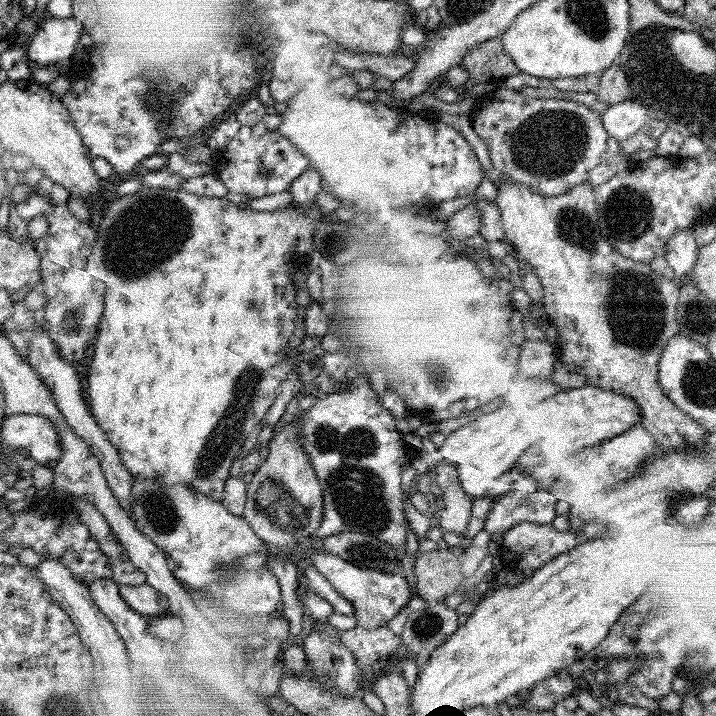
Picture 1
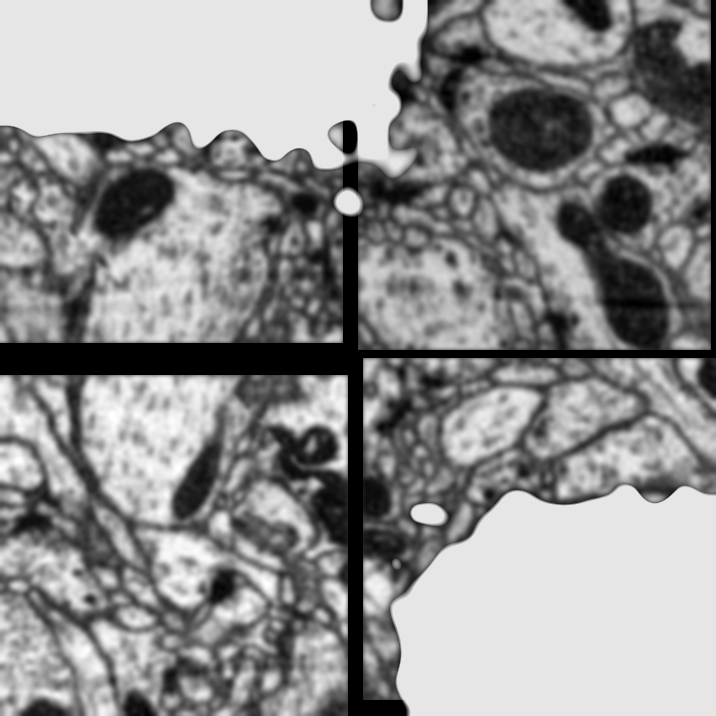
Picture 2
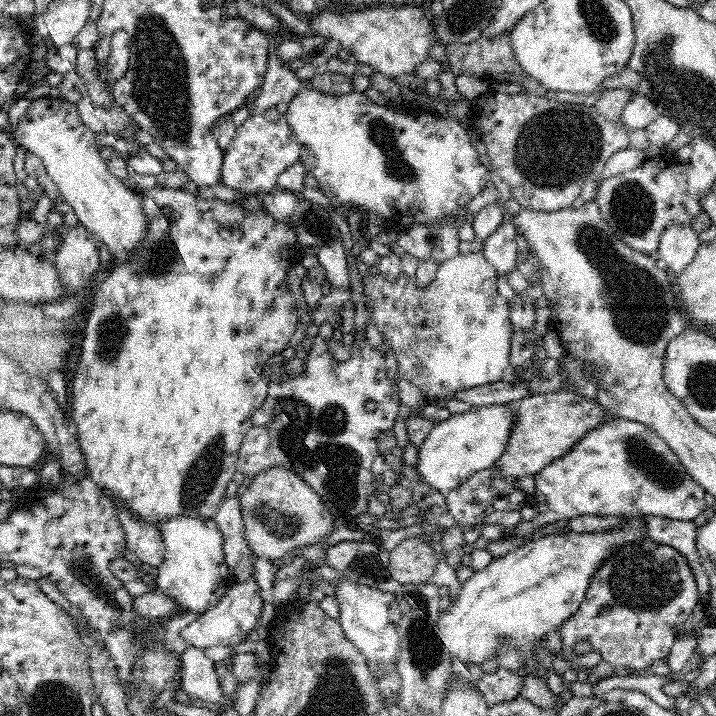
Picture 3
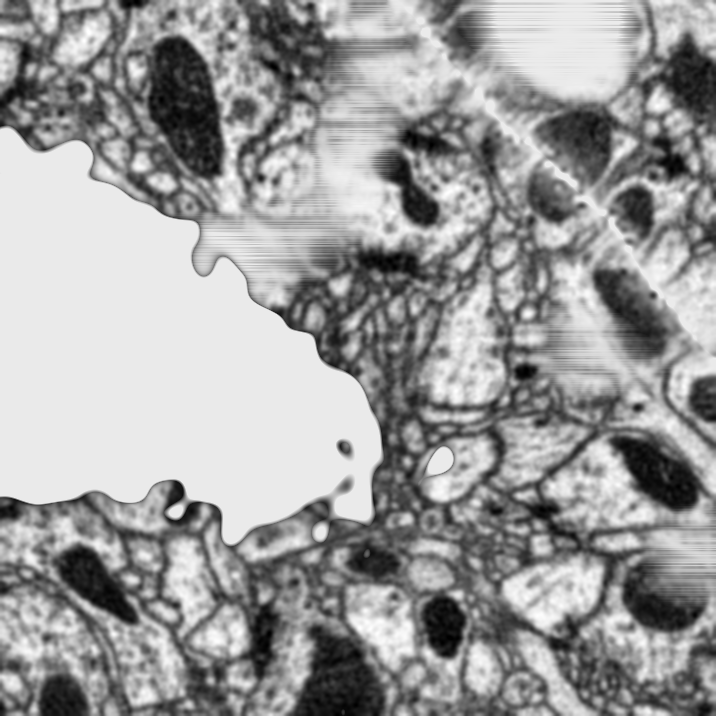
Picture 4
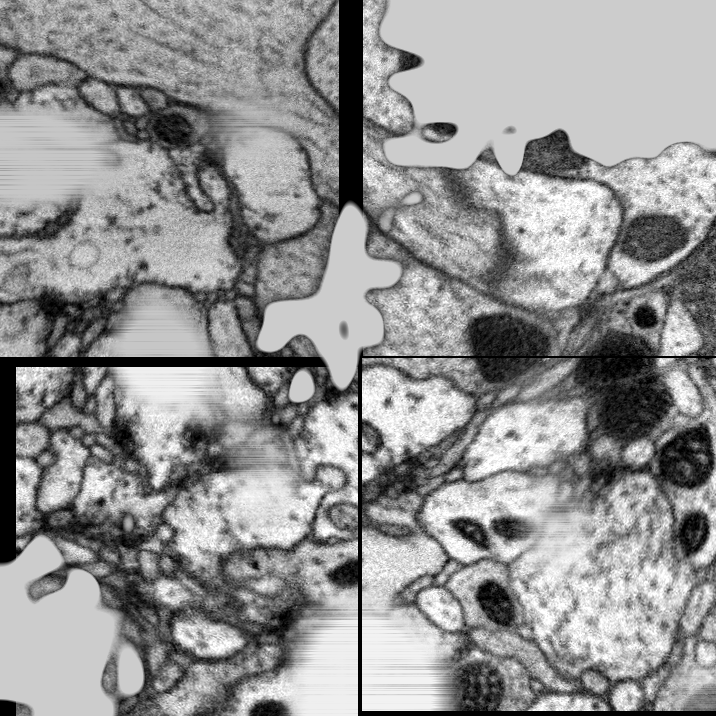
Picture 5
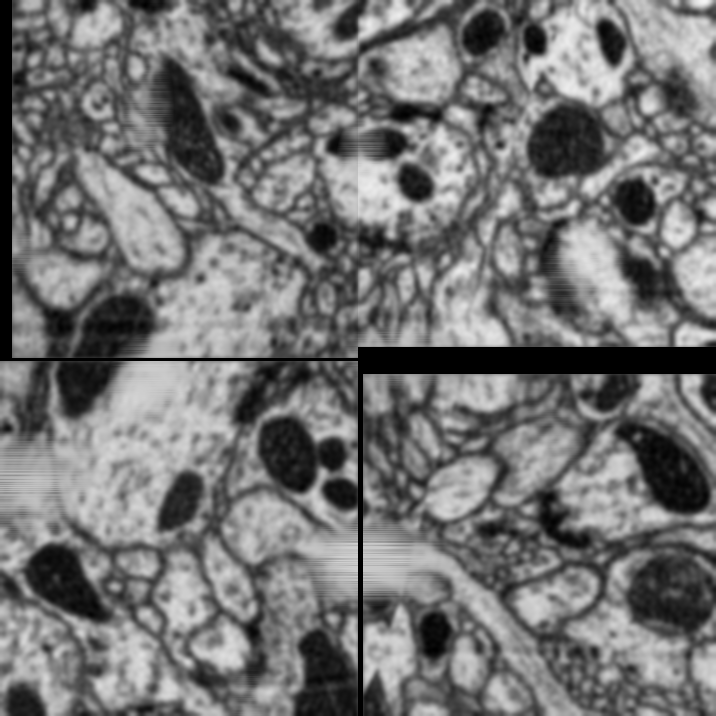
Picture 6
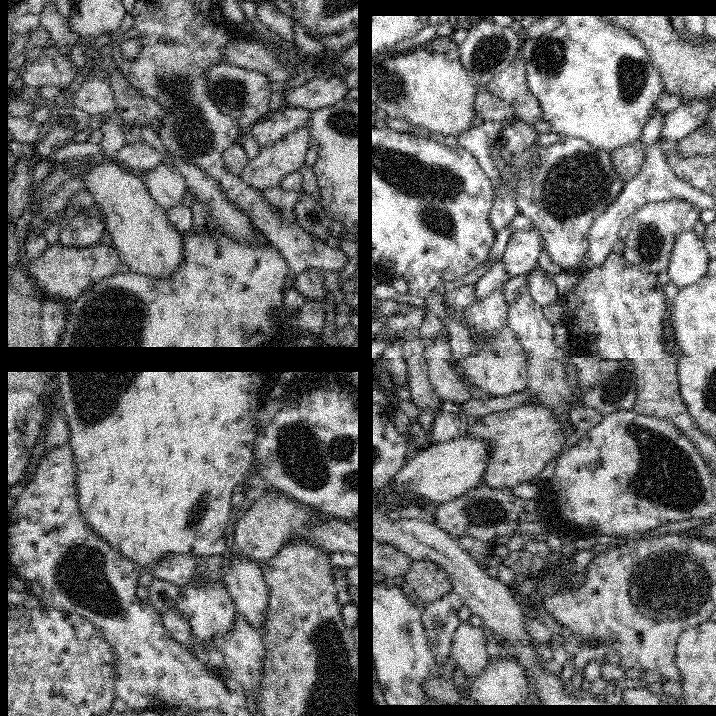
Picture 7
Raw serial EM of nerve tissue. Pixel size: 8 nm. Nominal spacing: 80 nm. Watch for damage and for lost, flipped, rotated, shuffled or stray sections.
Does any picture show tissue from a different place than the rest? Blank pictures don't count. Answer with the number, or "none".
5

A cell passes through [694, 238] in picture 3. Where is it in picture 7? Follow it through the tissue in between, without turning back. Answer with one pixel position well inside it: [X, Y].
[690, 261]

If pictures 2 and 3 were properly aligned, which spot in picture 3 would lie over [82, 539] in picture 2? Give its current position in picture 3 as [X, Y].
[88, 516]

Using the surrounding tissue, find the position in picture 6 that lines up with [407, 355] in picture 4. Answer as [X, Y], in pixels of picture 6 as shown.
[403, 340]

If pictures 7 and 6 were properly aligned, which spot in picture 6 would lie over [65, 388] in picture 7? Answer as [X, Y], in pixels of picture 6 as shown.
[49, 389]

